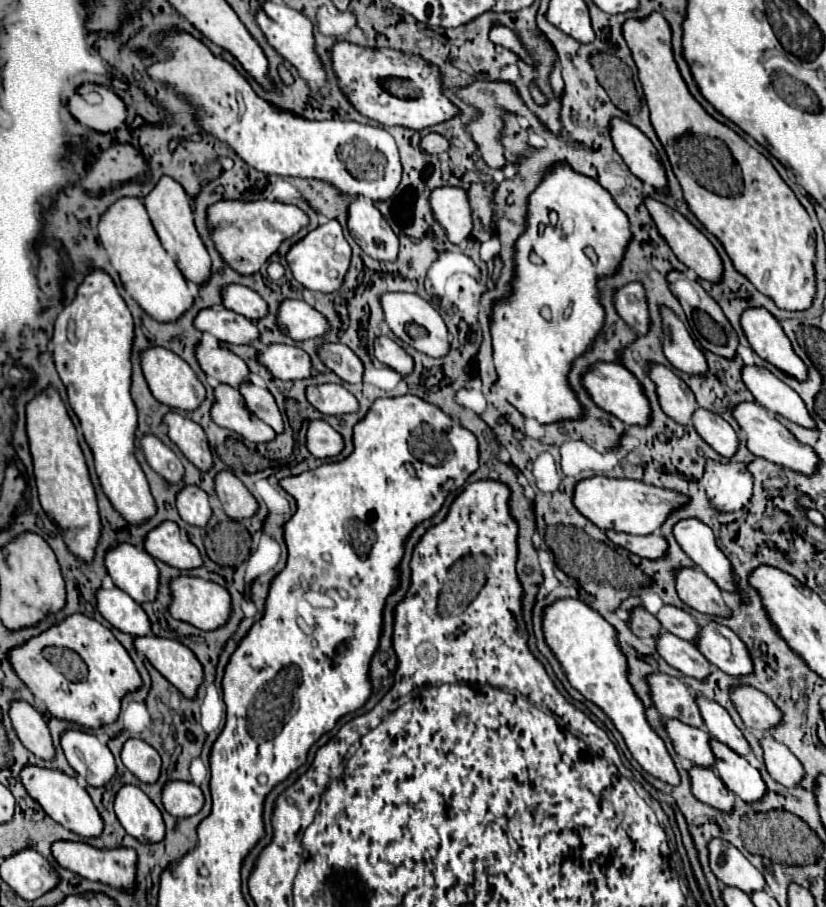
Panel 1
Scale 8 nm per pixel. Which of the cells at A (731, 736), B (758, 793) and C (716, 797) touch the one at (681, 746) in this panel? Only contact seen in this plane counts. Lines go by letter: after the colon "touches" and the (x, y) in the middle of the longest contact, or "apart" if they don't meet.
A: touches (708, 732)
B: touches (713, 752)
C: touches (702, 767)

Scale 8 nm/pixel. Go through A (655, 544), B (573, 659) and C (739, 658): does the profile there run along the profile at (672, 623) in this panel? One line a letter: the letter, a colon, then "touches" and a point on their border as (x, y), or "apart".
A: apart
B: apart
C: touches (699, 635)

